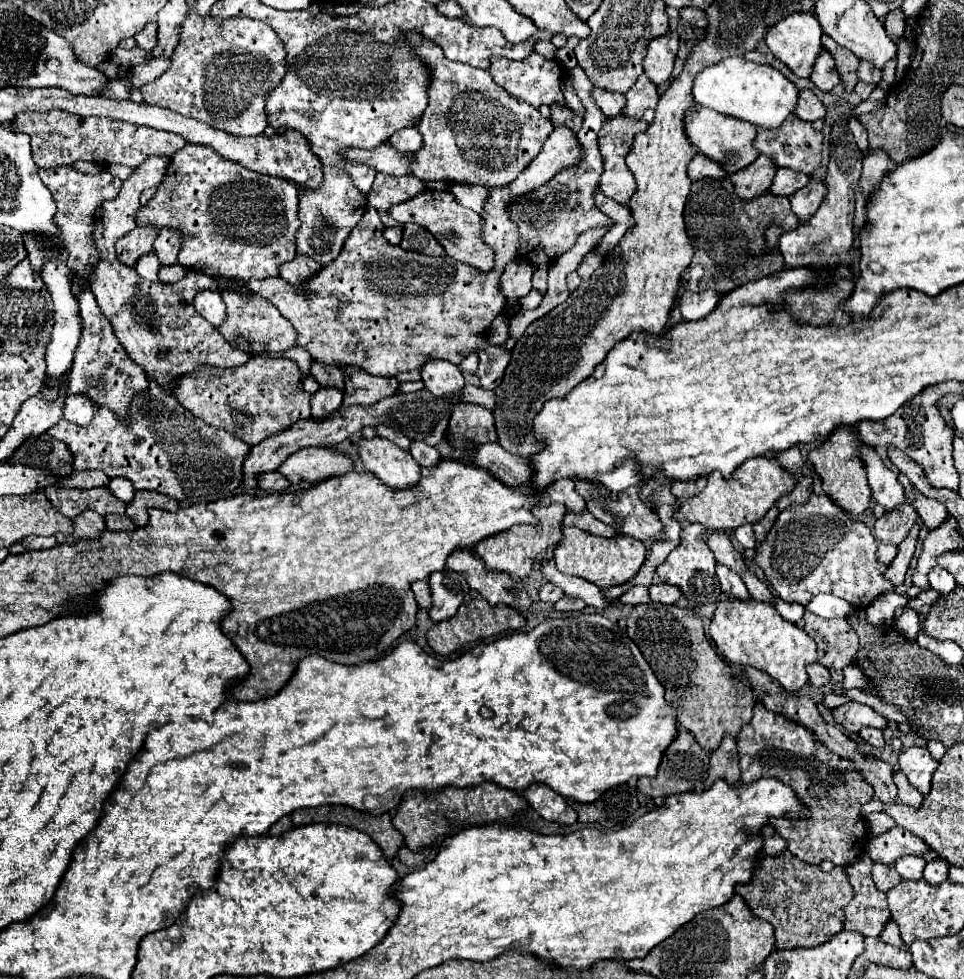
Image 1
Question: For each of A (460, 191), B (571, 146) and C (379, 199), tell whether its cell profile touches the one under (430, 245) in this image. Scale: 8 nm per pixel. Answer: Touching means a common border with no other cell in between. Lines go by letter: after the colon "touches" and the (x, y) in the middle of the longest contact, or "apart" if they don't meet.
A: apart
B: touches (420, 252)
C: apart

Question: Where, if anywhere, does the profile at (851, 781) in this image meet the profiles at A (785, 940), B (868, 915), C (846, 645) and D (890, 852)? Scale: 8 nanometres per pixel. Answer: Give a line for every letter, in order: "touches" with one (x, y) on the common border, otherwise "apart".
A: touches (801, 859)
B: touches (855, 860)
C: apart
D: touches (866, 845)

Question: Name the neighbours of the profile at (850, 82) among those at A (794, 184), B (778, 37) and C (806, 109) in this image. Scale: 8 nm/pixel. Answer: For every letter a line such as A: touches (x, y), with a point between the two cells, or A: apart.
A: apart
B: touches (821, 42)
C: apart

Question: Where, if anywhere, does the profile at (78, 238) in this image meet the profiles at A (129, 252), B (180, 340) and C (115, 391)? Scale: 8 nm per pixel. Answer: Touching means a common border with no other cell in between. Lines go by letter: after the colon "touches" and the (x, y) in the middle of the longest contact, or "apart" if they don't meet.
A: apart
B: touches (92, 236)
C: touches (78, 283)

